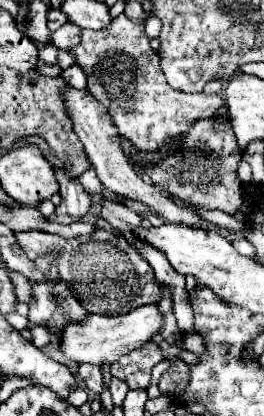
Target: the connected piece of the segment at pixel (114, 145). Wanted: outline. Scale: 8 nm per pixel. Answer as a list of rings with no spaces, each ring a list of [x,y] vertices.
[[[68,88],[64,92],[64,98],[66,98],[66,112],[74,122],[74,132],[82,140],[82,144],[86,148],[86,154],[88,154],[92,166],[96,168],[96,174],[98,174],[100,182],[104,184],[104,188],[108,192],[126,196],[128,200],[138,200],[140,204],[148,206],[154,214],[158,214],[164,222],[184,224],[184,226],[192,226],[192,228],[214,228],[214,230],[218,230],[212,222],[196,216],[196,212],[188,210],[184,204],[174,204],[174,200],[160,194],[158,188],[150,180],[146,180],[144,176],[134,172],[134,168],[130,166],[130,162],[124,156],[122,136],[116,132],[116,126],[112,124],[112,120],[108,116],[108,110],[104,106],[100,106],[100,102],[96,102],[88,92],[76,90],[76,88]]]

